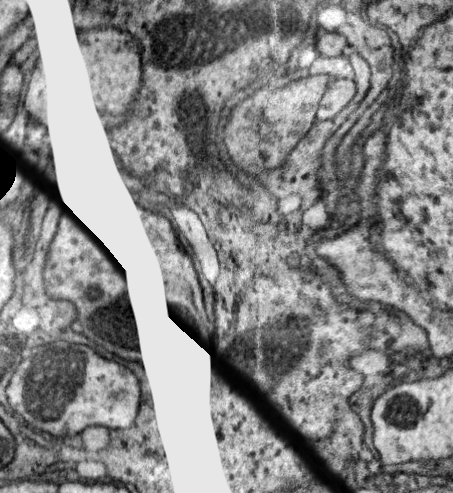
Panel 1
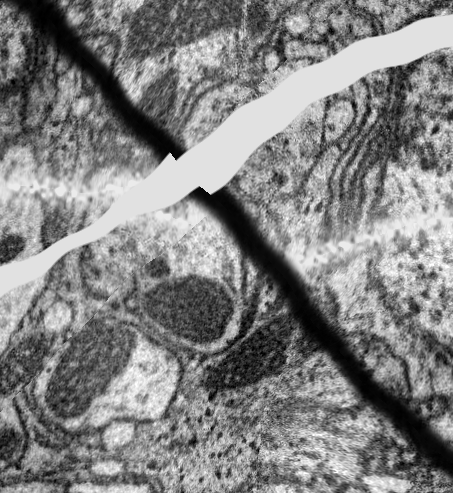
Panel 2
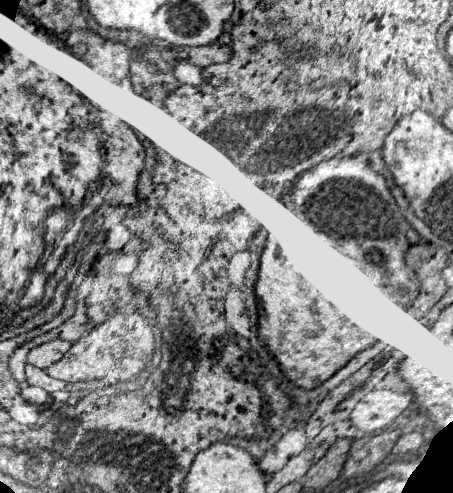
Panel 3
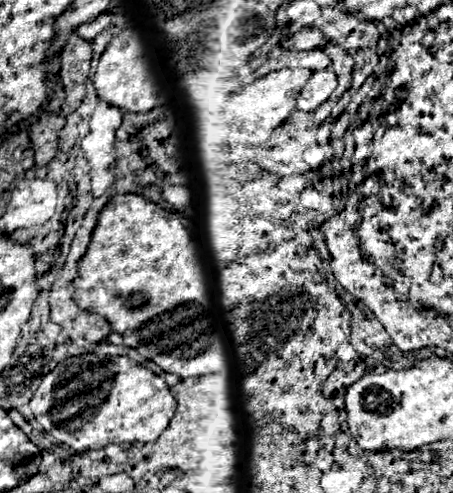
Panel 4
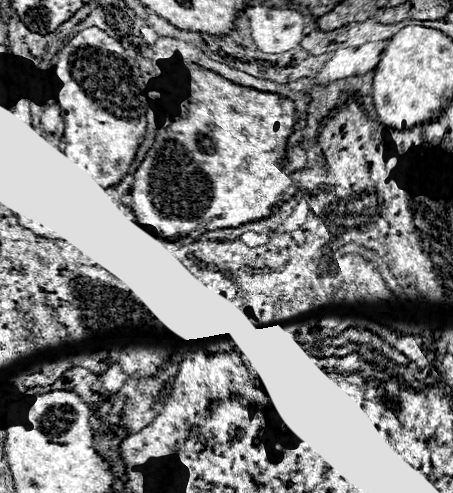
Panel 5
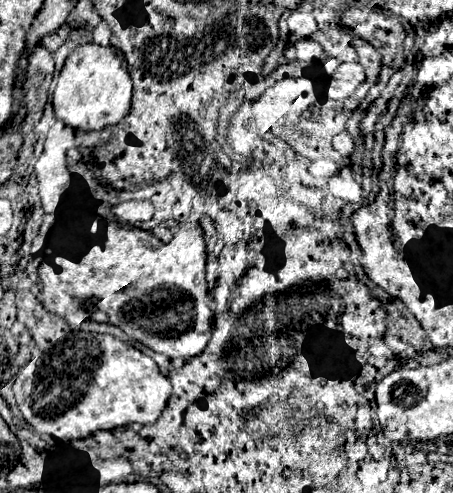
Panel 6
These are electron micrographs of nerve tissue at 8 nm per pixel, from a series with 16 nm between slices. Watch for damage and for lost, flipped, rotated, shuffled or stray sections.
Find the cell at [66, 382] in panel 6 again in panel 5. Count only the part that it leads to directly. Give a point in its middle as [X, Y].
[101, 94]

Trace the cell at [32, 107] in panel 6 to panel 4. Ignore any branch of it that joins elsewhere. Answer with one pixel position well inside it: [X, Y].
[75, 59]

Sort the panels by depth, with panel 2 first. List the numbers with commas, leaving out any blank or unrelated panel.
2, 1, 3, 5, 4, 6

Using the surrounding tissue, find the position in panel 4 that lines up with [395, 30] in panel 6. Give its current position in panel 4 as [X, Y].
[370, 33]

